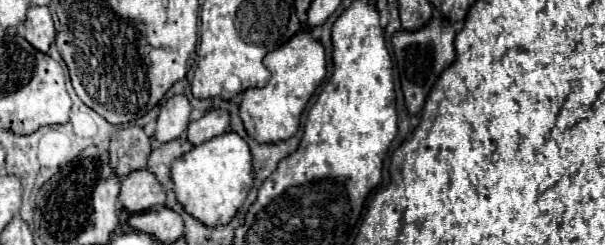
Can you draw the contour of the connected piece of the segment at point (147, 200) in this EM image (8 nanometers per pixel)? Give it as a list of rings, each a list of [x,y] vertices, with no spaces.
[[[140,169],[122,179],[118,201],[128,213],[142,213],[164,203],[164,191],[150,171]]]

